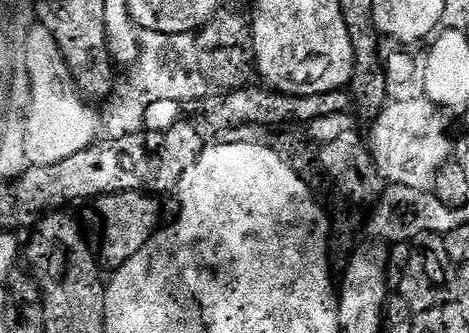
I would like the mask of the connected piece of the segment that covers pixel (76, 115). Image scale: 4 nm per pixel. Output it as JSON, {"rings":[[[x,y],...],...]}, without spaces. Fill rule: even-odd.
{"rings":[[[36,26],[28,41],[25,44],[23,41],[22,68],[26,73],[28,95],[26,115],[23,117],[25,161],[34,168],[50,166],[54,162],[62,162],[62,158],[70,158],[70,154],[89,148],[98,136],[92,112],[88,109],[89,101],[77,88],[70,70],[64,65],[50,30]]]}

